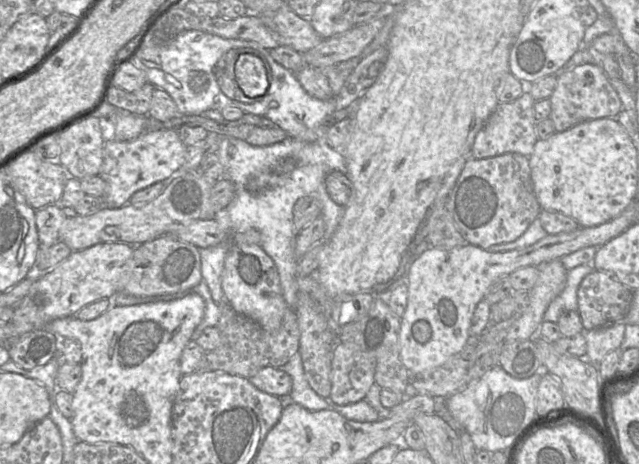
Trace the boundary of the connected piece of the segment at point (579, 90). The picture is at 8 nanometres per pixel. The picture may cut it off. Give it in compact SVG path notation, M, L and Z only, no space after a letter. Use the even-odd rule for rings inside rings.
M596 63L581 64L560 74L549 99L551 102L549 118L553 121L556 132L563 132L586 120L616 118L622 110L622 102L611 85L609 77L602 66Z

